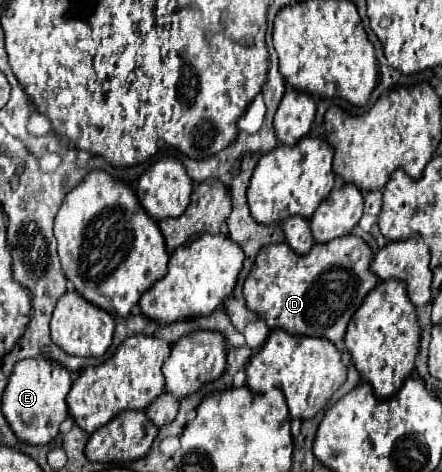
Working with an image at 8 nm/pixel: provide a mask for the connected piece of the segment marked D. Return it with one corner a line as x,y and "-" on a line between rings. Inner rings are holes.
355,234
335,238
327,244
313,244
307,254
291,252
289,244
269,244
255,256
253,268
243,282
247,308
257,312
269,328
283,328
299,336
319,336
333,344
343,342
345,328
379,278
369,270
373,252

